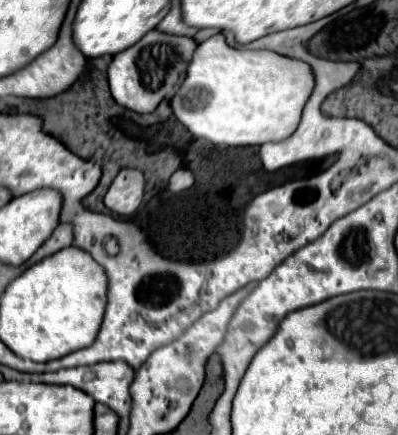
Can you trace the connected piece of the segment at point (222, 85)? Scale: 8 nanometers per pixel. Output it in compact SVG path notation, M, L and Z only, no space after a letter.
M217 34L199 44L189 64L187 78L173 96L171 106L177 120L197 138L225 146L261 146L265 142L285 140L297 130L303 106L307 104L313 88L315 76L307 62L287 58L271 50L239 50L229 46L223 34Z

